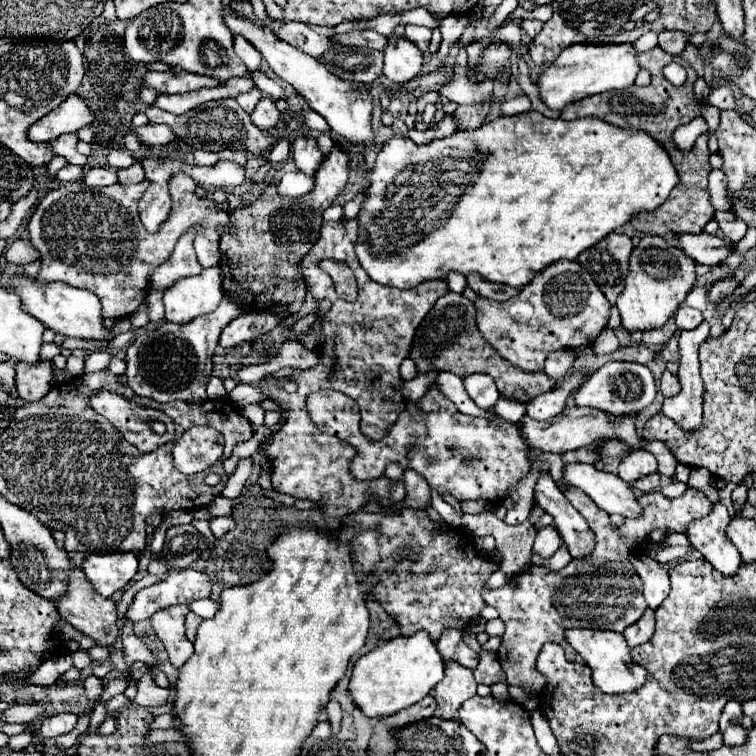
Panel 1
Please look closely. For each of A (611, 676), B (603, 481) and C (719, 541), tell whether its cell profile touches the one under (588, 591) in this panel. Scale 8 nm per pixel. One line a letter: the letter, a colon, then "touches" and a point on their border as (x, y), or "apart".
A: touches (586, 628)
B: touches (589, 498)
C: touches (699, 519)

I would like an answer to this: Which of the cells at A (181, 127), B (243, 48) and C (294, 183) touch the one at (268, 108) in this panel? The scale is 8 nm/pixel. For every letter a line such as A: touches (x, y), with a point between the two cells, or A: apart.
A: touches (258, 126)
B: apart
C: apart

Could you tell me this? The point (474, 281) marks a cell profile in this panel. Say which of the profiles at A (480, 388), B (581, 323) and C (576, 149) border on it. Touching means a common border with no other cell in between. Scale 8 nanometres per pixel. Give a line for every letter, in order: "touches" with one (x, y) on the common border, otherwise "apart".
A: apart
B: touches (497, 299)
C: touches (492, 281)

